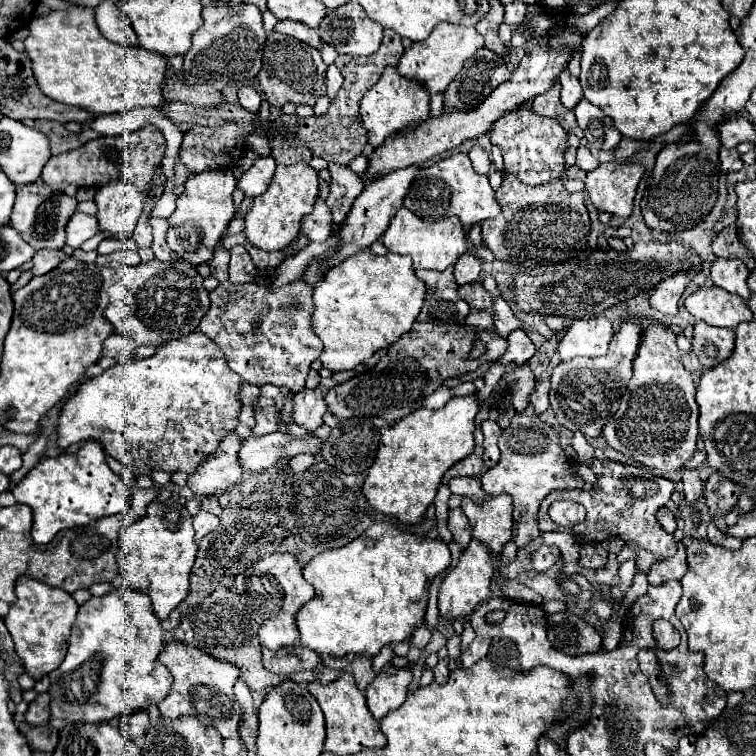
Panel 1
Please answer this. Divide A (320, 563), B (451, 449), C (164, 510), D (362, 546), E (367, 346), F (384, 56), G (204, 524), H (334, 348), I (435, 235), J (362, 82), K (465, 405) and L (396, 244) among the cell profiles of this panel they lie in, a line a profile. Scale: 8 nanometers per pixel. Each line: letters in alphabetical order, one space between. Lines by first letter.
A D
B K
C
E H
F J
G
I L

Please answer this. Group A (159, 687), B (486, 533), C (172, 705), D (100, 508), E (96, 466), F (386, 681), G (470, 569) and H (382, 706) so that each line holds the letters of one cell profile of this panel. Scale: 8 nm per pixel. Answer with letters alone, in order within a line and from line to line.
A
B
C
D E
F H
G

